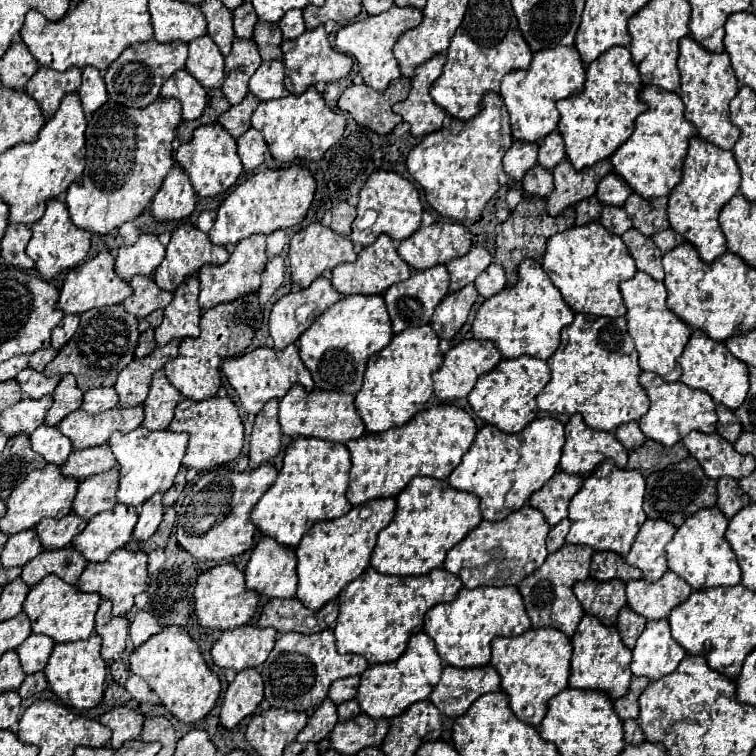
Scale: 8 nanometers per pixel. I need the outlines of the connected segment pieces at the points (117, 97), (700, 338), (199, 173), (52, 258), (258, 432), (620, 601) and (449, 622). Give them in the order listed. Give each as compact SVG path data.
M156 40L148 42L136 42L132 48L126 48L118 60L110 64L110 68L104 74L106 90L110 100L132 106L132 108L144 108L150 102L154 102L160 94L162 84L180 68L186 66L188 58L188 44L184 42L170 42L170 44L158 44Z
M692 330L692 338L688 340L682 356L680 356L680 366L682 366L682 382L690 388L700 388L706 390L714 402L722 402L724 406L736 410L742 402L744 396L748 394L750 388L750 376L748 376L748 366L742 360L736 360L724 342L708 338L708 334L700 330Z
M218 122L196 128L192 140L178 146L176 162L186 168L190 182L200 196L216 196L220 192L226 192L230 186L236 184L238 176L244 172L244 166L236 152L236 140Z
M58 198L48 200L44 216L38 222L34 222L30 226L30 230L32 230L32 238L28 242L26 252L34 260L36 270L42 274L44 280L52 280L60 272L76 268L76 264L84 262L84 258L90 250L90 232L86 232L82 228L76 228L72 224L72 220L68 216L68 206Z
M270 400L256 414L254 430L250 436L250 468L258 468L262 462L270 462L280 452L280 424L278 424L278 404L280 400Z
M588 578L584 582L576 582L572 588L586 614L594 614L606 626L616 624L616 616L626 604L626 584L622 580L600 582Z
M516 586L462 588L456 600L436 604L424 618L424 632L436 642L442 660L456 668L478 668L490 662L490 642L494 636L516 636L530 628L524 600Z

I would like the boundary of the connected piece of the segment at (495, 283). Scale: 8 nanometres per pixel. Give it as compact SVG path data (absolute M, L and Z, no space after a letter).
M492 262L484 272L480 272L480 276L474 280L474 286L478 290L478 294L482 294L484 298L490 298L494 294L498 294L506 284L504 278L504 270L498 262Z

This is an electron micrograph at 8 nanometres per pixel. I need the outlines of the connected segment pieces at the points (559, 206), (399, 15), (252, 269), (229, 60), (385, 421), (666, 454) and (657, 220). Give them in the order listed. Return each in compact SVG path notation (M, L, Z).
M610 158L600 160L598 164L590 168L576 170L570 160L562 160L554 170L554 190L546 198L546 208L550 216L560 214L564 208L574 206L576 202L592 196L596 192L598 182L612 172L612 162Z
M392 6L390 10L368 16L364 20L358 20L354 24L346 24L338 30L336 34L336 48L344 54L350 54L352 58L358 60L360 74L364 78L364 84L368 84L374 90L384 90L390 80L396 80L400 76L398 60L392 54L392 46L398 40L398 36L422 20L422 10L414 6Z
M252 234L244 240L240 240L226 264L204 264L198 272L200 280L200 306L202 310L212 308L214 304L236 300L238 296L244 296L248 292L254 292L260 288L260 274L268 262L266 256L266 236L264 234Z
M234 38L232 52L226 56L226 80L222 86L222 92L232 106L240 104L248 94L248 82L260 64L262 58L254 40Z
M432 324L412 326L394 334L392 342L384 350L370 356L364 372L364 384L356 394L356 408L368 432L384 432L388 428L402 426L414 414L424 410L428 398L434 394L432 372L442 364L438 342L440 338L432 330Z
M646 440L640 448L630 450L628 454L630 454L630 460L628 460L626 468L640 470L644 476L660 472L666 466L676 464L676 462L680 462L680 460L690 456L688 448L682 442L678 442L672 448L666 448L666 446L662 446L662 444L654 442L654 440Z
M632 192L624 204L624 210L630 214L634 228L640 230L646 236L654 236L660 230L666 230L668 218L666 218L666 198L642 198L640 194Z

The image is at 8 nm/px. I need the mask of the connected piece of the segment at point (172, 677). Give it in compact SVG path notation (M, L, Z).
M164 626L158 634L138 646L130 656L130 670L144 678L160 696L162 704L182 722L204 718L220 696L220 678L210 670L200 646L182 626Z

